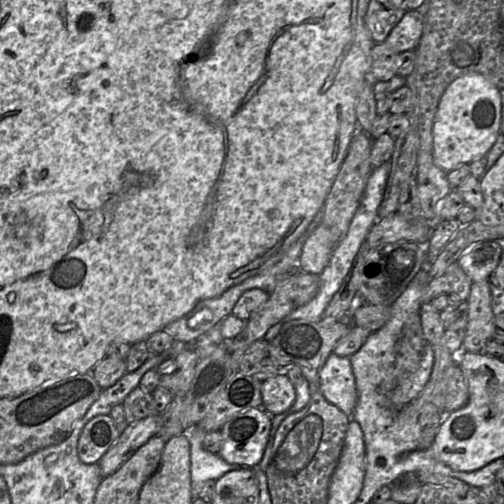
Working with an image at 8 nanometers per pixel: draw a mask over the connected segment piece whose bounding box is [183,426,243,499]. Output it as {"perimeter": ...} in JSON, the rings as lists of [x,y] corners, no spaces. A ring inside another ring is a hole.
{"perimeter":[[[189,426],[183,432],[191,445],[192,499],[199,498],[199,493],[208,480],[217,480],[228,471],[243,468],[243,466],[226,462],[219,454],[205,450],[203,441],[207,433],[198,426]]]}

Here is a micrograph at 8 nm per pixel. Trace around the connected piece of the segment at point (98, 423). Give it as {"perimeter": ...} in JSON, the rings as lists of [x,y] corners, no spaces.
{"perimeter":[[[98,415],[84,426],[78,440],[77,453],[81,462],[96,464],[120,435],[110,415]]]}

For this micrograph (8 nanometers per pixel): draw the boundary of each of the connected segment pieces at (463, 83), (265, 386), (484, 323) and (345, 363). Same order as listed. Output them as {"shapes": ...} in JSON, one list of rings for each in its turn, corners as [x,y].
{"shapes":[[[[468,73],[449,84],[433,121],[433,162],[445,172],[486,157],[500,134],[502,105],[500,90],[478,73]]],[[[285,373],[262,381],[262,409],[271,417],[288,411],[295,402],[294,384]]],[[[488,279],[472,283],[467,302],[468,325],[462,352],[483,353],[485,344],[493,339],[496,329]]],[[[331,353],[319,372],[323,396],[351,417],[357,403],[357,389],[349,357]]]]}

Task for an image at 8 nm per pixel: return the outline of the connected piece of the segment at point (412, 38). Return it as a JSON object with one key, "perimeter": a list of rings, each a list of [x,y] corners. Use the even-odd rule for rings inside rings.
{"perimeter":[[[418,9],[407,11],[384,41],[386,46],[396,54],[415,50],[423,32],[424,18]]]}

